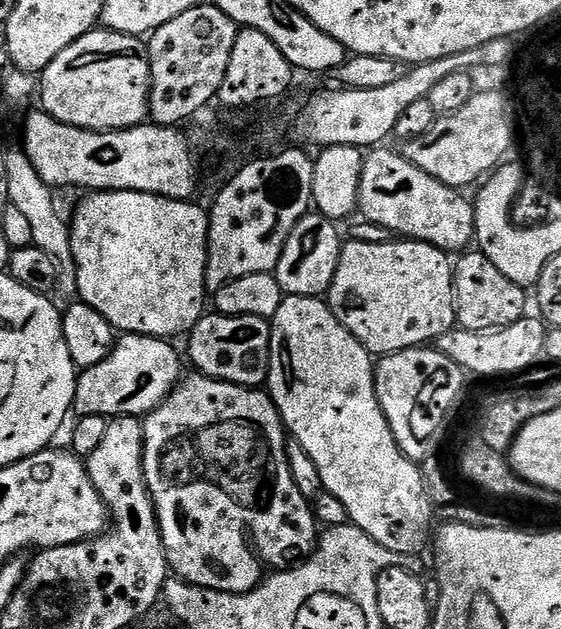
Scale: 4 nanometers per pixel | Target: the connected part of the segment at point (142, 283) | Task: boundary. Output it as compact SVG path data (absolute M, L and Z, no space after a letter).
M101 192L99 194L85 195L85 200L81 202L76 208L76 213L70 216L70 231L72 234L72 254L74 262L76 263L76 292L79 299L85 304L89 304L94 310L98 310L98 314L102 314L102 318L106 318L106 322L110 322L113 329L120 334L135 334L138 336L159 336L161 338L168 338L176 336L179 332L187 333L192 327L199 322L201 316L205 315L206 308L204 308L204 292L206 293L206 285L204 279L206 278L206 262L208 261L208 217L209 213L204 212L196 205L196 202L189 202L186 200L171 200L165 196L155 196L153 192Z

